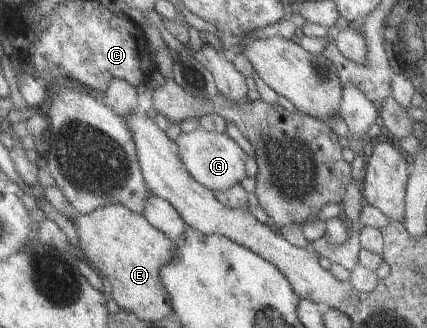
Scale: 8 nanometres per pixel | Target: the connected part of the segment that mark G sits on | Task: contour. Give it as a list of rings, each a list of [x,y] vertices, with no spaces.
[[[197,127],[189,133],[181,131],[174,143],[177,145],[179,159],[187,173],[193,177],[194,181],[214,193],[241,184],[246,177],[245,158],[247,155],[226,133],[209,132]]]

